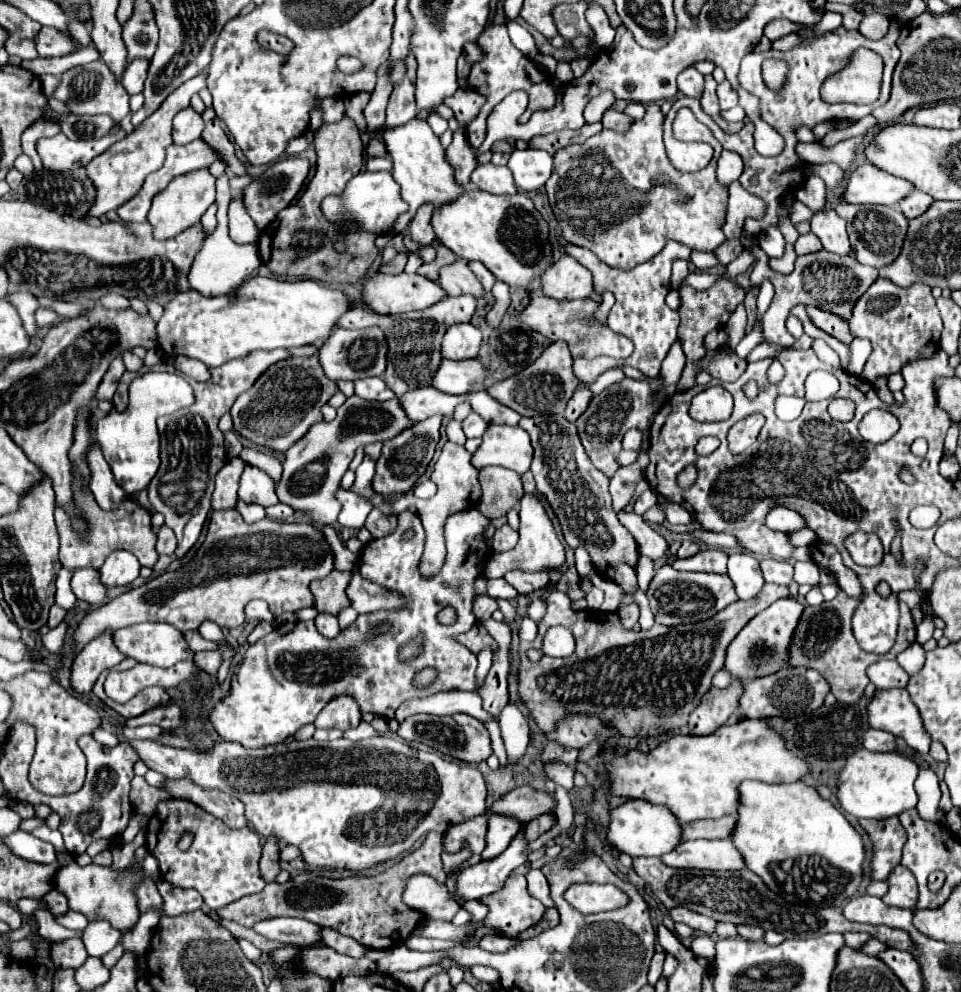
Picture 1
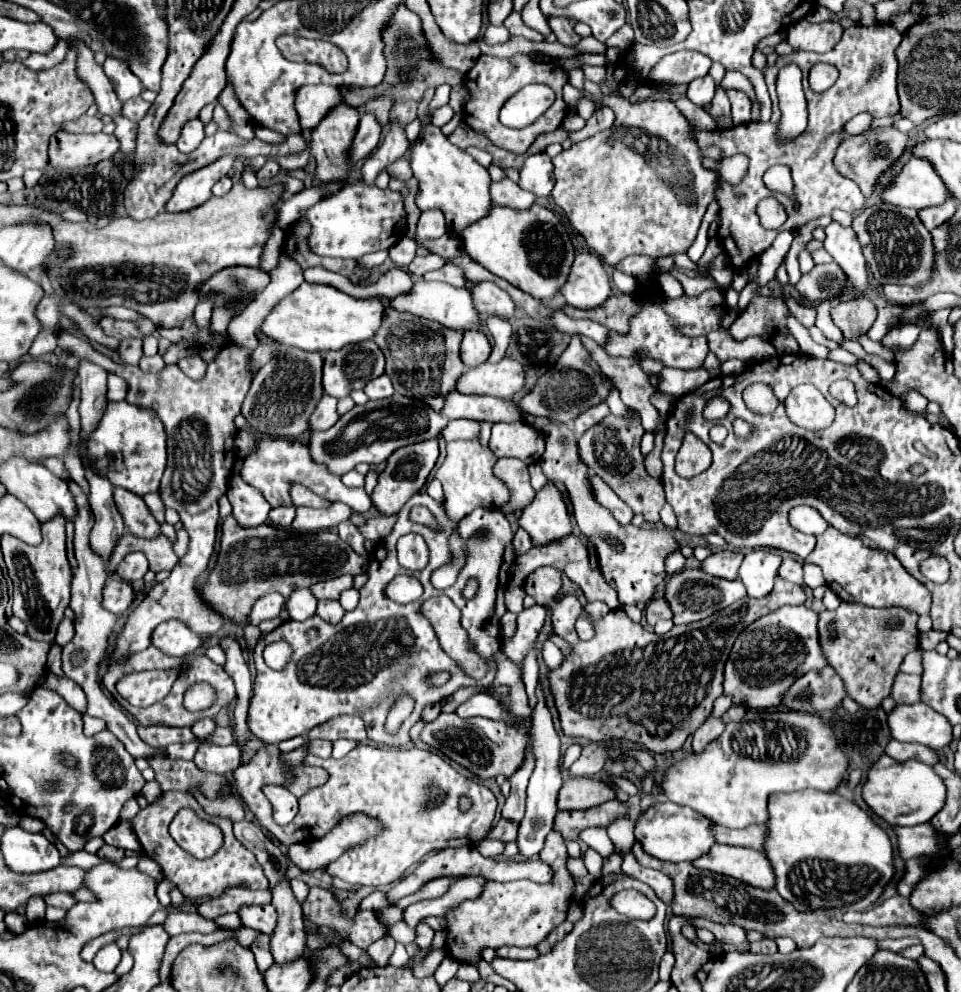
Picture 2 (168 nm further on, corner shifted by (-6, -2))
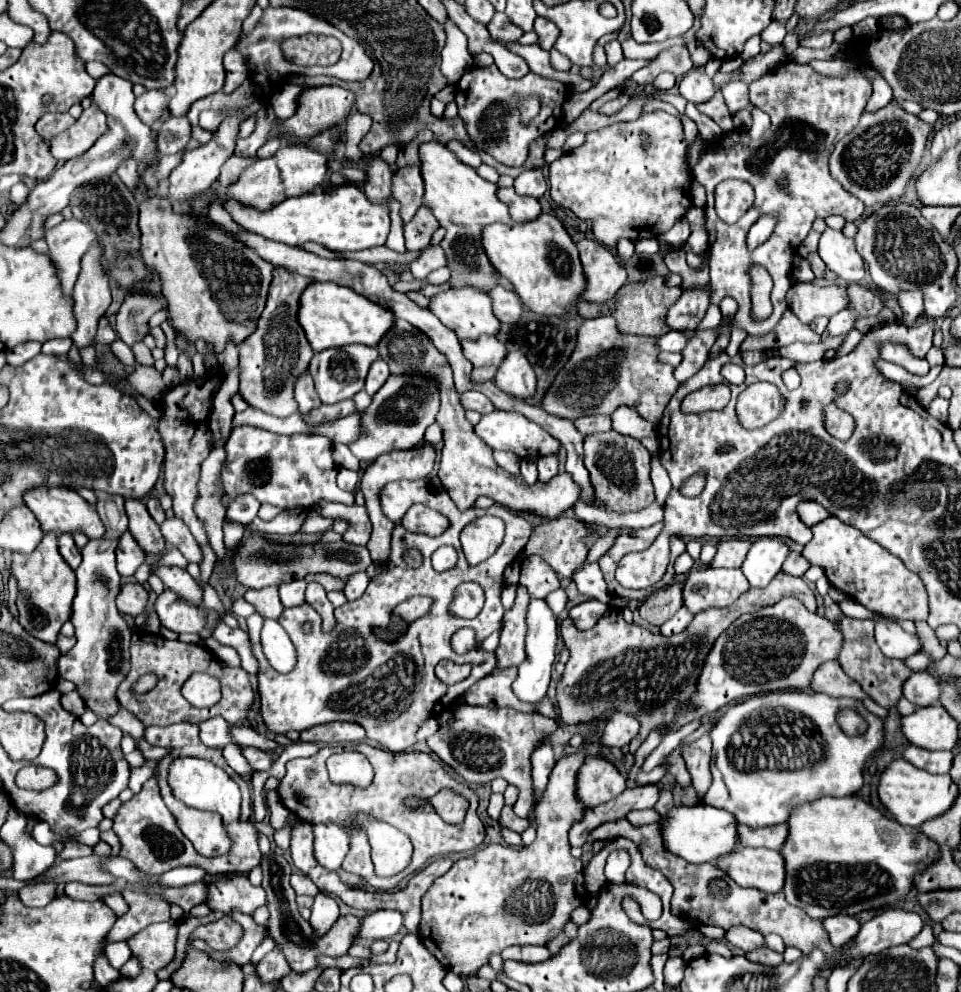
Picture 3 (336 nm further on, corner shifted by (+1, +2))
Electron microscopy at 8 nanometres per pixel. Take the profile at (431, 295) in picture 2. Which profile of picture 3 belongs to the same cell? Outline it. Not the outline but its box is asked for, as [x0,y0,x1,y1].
[427,285,499,339]

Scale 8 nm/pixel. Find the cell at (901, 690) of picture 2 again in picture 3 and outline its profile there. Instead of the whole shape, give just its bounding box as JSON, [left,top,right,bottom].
[903,671,941,707]

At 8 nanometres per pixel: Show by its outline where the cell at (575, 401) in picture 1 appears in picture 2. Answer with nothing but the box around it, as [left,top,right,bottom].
[574,403,610,435]

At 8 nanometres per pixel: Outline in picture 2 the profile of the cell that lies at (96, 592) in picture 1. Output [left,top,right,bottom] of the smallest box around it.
[104,579,136,615]

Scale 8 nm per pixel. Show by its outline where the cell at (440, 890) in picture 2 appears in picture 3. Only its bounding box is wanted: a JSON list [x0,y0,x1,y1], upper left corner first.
[419,751,589,975]

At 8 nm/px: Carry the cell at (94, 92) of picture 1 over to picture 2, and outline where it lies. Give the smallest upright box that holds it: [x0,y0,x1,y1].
[122,97,150,121]

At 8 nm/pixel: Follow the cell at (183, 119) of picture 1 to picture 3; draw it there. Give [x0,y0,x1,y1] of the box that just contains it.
[157,117,191,155]

